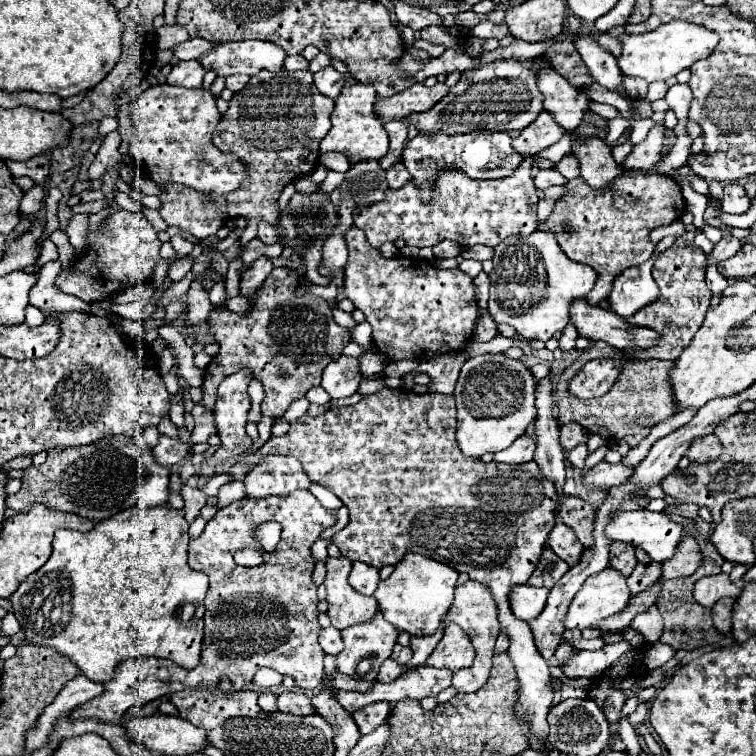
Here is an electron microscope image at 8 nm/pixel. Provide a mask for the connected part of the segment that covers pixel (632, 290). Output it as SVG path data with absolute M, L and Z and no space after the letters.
M666 237L666 239L658 241L652 257L646 263L628 267L614 279L614 287L608 297L614 313L618 313L622 317L630 317L638 309L642 309L644 305L648 305L656 299L658 287L656 287L656 281L652 279L652 265L654 265L658 253L666 251L674 241L676 241L676 237Z

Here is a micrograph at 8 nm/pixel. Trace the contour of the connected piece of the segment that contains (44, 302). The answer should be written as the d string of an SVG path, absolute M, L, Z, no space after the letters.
M60 261L46 263L40 273L38 281L30 291L30 305L36 305L42 313L54 313L54 311L84 311L90 313L92 305L80 303L76 297L70 297L54 287L54 279L60 273Z

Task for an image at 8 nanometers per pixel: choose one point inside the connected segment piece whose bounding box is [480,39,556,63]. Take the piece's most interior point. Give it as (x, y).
(519, 50)

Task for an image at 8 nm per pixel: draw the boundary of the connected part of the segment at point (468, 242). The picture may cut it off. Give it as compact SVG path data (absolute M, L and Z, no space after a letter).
M564 135L552 147L532 155L520 163L520 167L508 179L468 179L462 171L444 169L436 175L436 183L430 185L432 199L424 203L416 185L408 181L400 189L386 189L384 201L372 203L368 207L358 207L354 211L354 225L366 233L366 239L372 247L380 247L386 241L402 239L406 245L432 247L442 239L450 239L462 247L474 247L478 243L496 247L508 235L530 235L538 227L536 219L536 187L530 177L530 167L534 159L547 157L557 163L570 151L570 135Z

